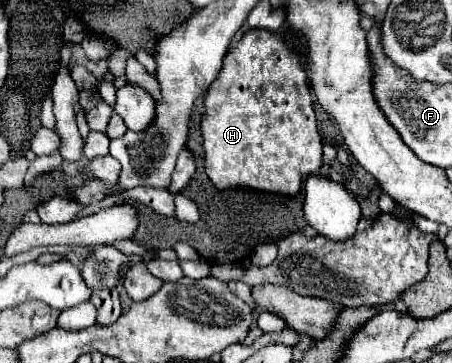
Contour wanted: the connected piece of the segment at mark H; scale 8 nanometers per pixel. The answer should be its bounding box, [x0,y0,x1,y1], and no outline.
[202,29,322,197]

